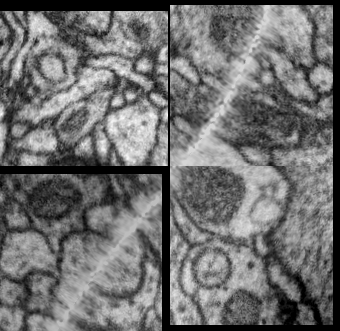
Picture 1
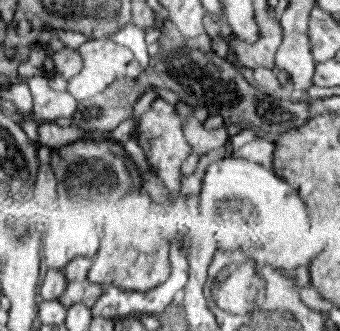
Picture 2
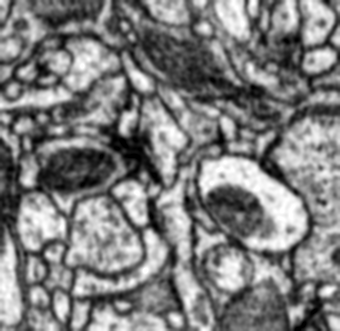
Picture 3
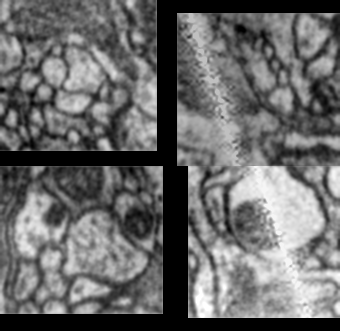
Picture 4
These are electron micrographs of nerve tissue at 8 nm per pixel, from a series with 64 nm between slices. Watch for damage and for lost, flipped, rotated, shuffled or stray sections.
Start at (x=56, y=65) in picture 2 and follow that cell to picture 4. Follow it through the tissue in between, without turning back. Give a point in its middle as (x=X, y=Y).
(x=55, y=70)

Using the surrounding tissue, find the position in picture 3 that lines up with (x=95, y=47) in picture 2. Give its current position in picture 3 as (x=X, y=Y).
(x=79, y=37)

